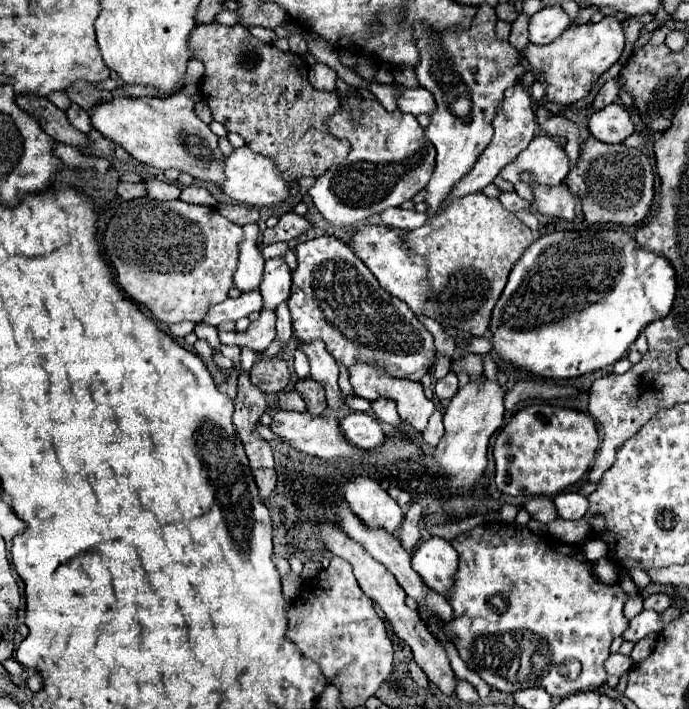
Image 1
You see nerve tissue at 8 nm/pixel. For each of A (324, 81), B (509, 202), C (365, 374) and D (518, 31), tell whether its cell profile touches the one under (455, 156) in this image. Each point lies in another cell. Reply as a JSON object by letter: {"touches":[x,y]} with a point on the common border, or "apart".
{"A":"apart","B":"apart","C":"apart","D":{"touches":[513,46]}}

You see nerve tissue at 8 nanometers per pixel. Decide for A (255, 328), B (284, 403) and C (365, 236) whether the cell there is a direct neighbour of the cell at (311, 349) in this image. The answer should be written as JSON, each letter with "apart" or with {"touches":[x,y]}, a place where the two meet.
{"A":"apart","B":"apart","C":"apart"}

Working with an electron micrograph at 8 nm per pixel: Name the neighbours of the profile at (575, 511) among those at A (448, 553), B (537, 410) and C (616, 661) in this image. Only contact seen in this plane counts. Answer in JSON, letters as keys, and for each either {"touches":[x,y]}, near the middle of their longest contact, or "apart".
{"A":"apart","B":{"touches":[561,492]},"C":"apart"}

